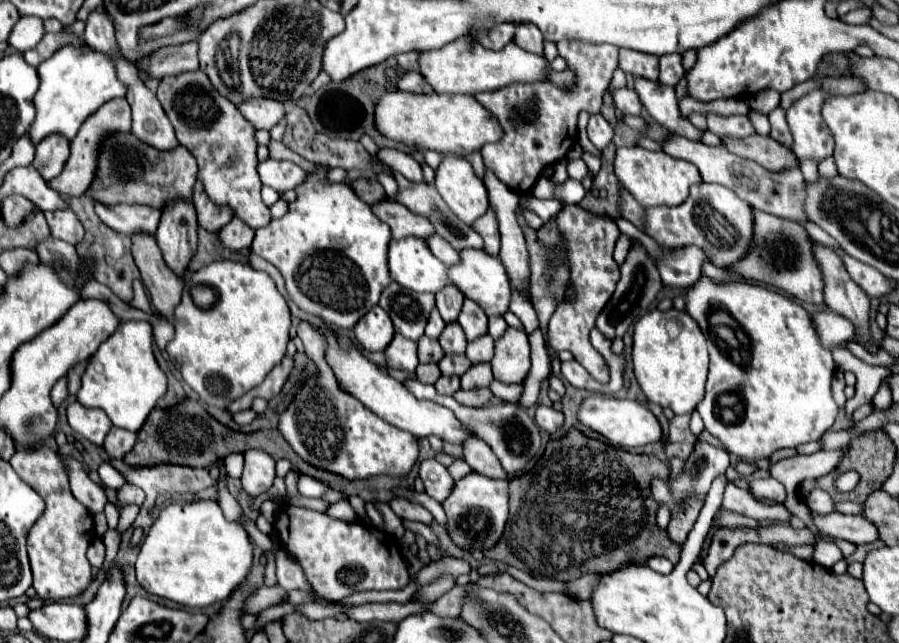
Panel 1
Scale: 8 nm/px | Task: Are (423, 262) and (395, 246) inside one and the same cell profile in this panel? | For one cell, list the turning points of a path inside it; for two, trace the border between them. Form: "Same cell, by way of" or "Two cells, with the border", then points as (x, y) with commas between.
Same cell, by way of (426, 263), (422, 267), (411, 257)

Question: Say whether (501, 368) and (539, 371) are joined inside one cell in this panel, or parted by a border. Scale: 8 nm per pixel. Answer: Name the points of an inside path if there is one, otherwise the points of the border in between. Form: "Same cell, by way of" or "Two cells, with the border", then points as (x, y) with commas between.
Two cells, with the border (524, 382), (525, 378), (527, 377), (528, 371), (531, 367), (531, 345), (527, 334)

